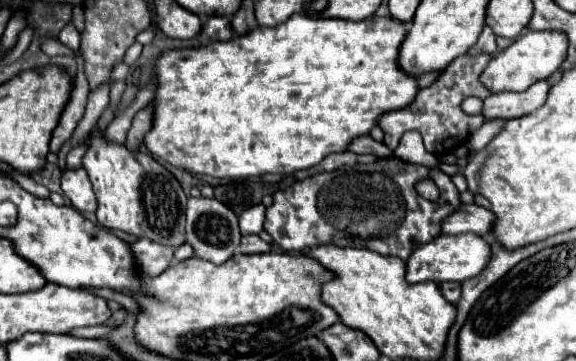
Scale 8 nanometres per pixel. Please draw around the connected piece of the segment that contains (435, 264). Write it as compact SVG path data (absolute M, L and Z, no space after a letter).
M440 234L434 240L430 240L428 244L416 248L416 252L412 252L412 256L406 262L406 280L410 284L418 284L426 280L464 282L468 278L478 276L488 266L490 256L492 256L490 244L478 234L458 234L458 236Z

